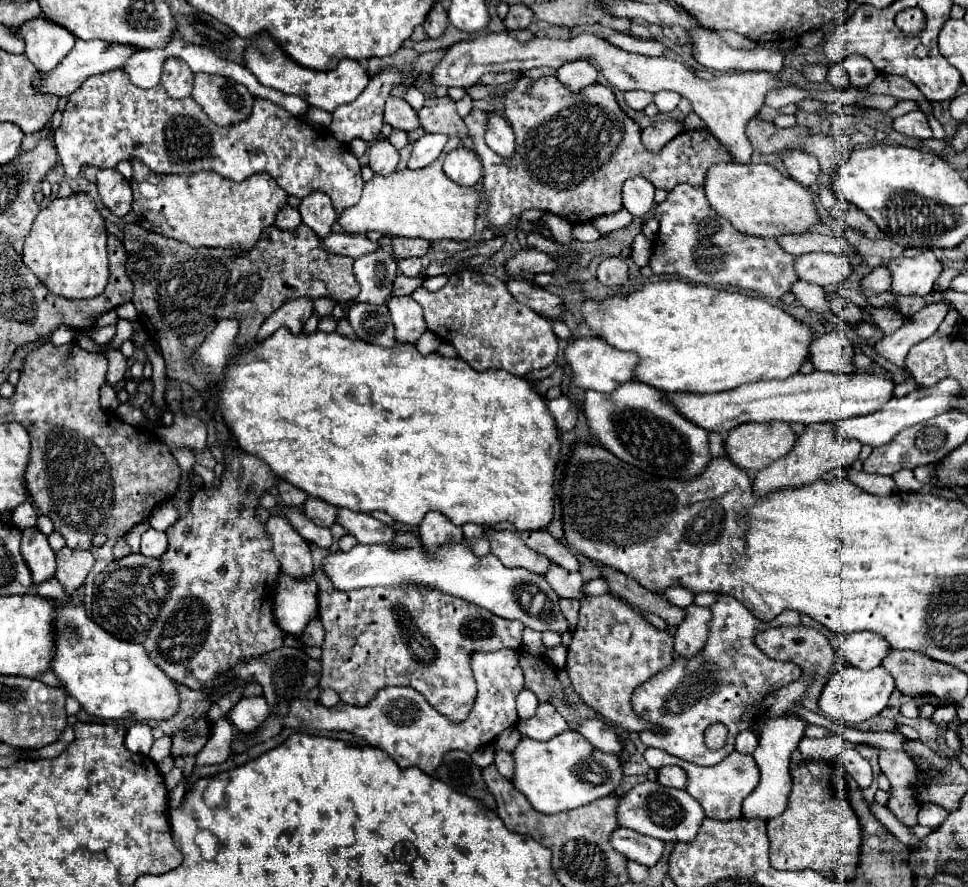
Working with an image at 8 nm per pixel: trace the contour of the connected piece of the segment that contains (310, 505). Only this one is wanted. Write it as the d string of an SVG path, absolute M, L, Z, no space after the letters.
M308 498L302 506L302 514L308 516L316 526L332 526L334 518L336 518L338 508L320 500L320 498Z

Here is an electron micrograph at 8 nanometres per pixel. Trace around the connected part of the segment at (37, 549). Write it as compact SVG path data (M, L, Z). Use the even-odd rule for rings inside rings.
M24 528L20 548L22 548L22 556L28 562L28 568L32 572L34 584L40 584L54 576L54 570L56 570L54 550L48 546L46 534L42 534L36 528Z

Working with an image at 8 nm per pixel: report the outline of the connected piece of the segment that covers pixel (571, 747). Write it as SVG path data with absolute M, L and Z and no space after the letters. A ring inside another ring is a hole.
M566 730L564 734L548 740L548 742L538 742L532 738L522 738L516 746L516 750L512 752L514 762L516 762L516 770L514 770L514 786L528 798L528 802L542 814L558 814L558 812L566 812L566 810L574 810L580 806L586 806L598 798L610 796L614 792L618 792L624 772L622 772L622 762L618 758L618 754L604 754L600 750L596 750L590 742L586 742L582 738L582 734L578 734L576 730Z

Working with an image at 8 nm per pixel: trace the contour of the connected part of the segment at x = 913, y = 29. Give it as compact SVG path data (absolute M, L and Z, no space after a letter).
M906 8L906 10L898 12L896 14L896 26L908 36L918 34L924 28L924 14L922 14L922 10L920 8Z

